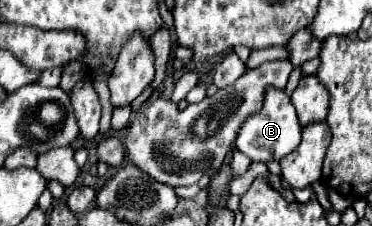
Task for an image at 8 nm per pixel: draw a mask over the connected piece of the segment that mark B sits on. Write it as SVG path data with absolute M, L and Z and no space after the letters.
M268 88L264 108L256 116L248 118L248 124L244 124L244 128L236 140L236 148L240 152L244 152L252 162L280 160L288 152L292 152L296 148L296 144L300 144L300 132L302 132L302 126L298 122L290 96L286 96L284 90Z

